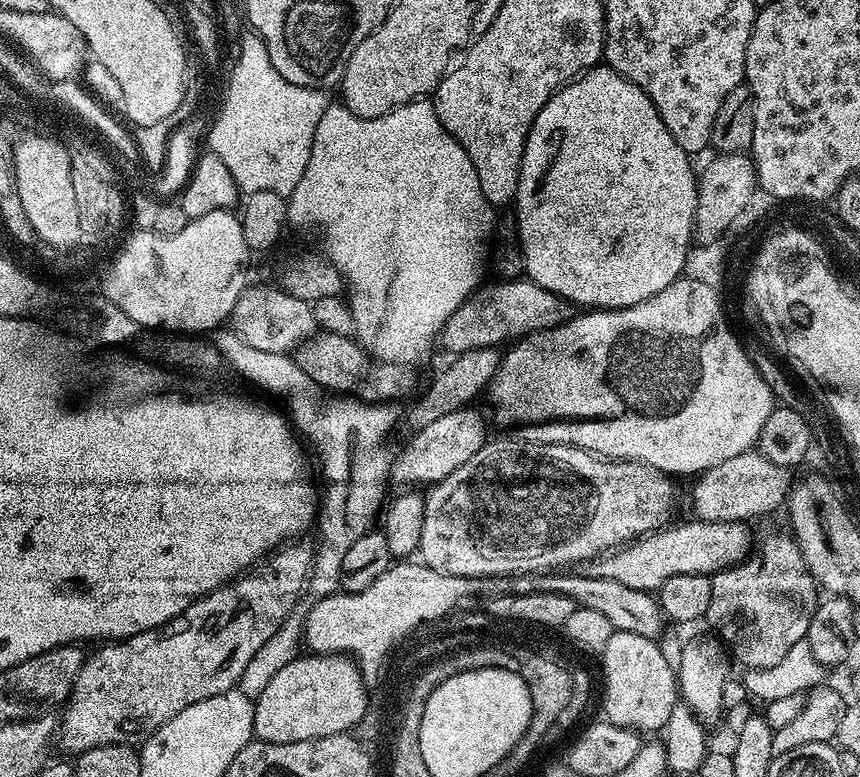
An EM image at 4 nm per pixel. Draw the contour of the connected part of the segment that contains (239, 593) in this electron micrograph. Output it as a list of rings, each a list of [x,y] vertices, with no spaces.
[[[304,542],[285,543],[251,570],[195,600],[186,611],[162,627],[152,628],[129,640],[108,642],[97,647],[100,649],[85,659],[72,693],[63,705],[64,717],[58,720],[58,744],[71,754],[107,744],[136,746],[154,735],[179,711],[237,687],[250,658],[254,658],[254,654],[274,638],[284,619],[293,615],[295,608],[292,607],[299,602],[300,595],[305,595],[308,577],[312,575],[314,548],[312,544],[300,543]]]

